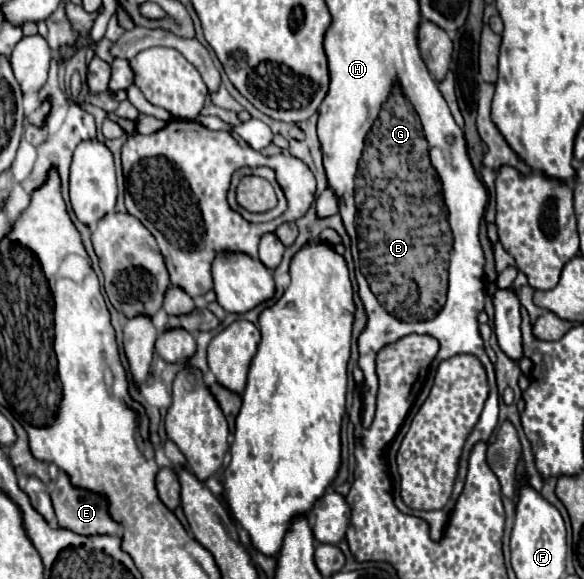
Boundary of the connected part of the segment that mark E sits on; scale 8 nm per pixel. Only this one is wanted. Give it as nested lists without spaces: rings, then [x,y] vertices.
[[[59,472],[59,478],[53,482],[51,500],[53,500],[53,508],[55,508],[55,516],[57,516],[59,526],[73,530],[75,534],[83,534],[83,536],[117,534],[117,530],[119,530],[119,524],[109,514],[109,500],[103,494],[73,486],[65,472]]]

